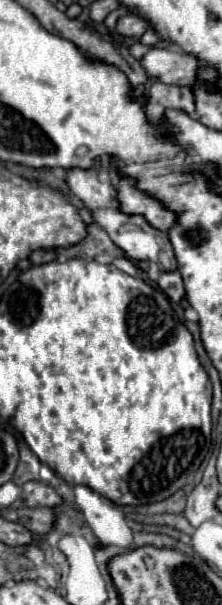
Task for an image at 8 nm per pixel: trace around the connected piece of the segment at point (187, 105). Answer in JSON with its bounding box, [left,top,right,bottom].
[147,85,195,127]

